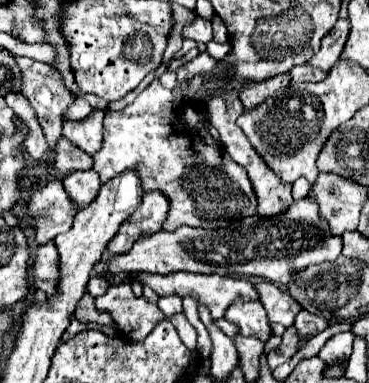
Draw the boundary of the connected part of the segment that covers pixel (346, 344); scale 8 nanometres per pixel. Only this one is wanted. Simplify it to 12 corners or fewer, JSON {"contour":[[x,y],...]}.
{"contour":[[353,332],[333,336],[319,352],[325,364],[351,356]]}

